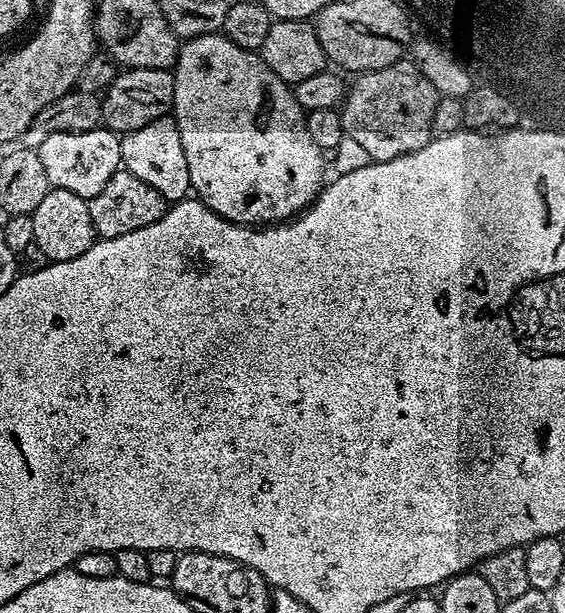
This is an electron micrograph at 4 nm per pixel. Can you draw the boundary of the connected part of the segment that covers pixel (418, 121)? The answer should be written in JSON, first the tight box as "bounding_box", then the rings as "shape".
{"bounding_box":[341,61,441,163],"shape":[[[400,61],[392,67],[356,74],[355,84],[346,88],[341,104],[344,135],[359,142],[376,163],[413,153],[433,138],[433,113],[437,113],[441,94],[418,67],[405,64]]]}

